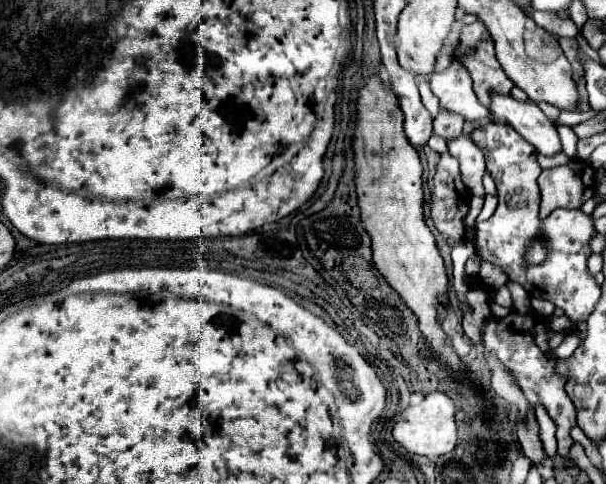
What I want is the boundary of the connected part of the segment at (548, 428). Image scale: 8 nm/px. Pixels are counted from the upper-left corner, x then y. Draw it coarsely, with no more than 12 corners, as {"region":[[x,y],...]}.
{"region":[[536,405],[536,419],[540,423],[540,439],[546,457],[556,457],[556,429],[542,405]]}

